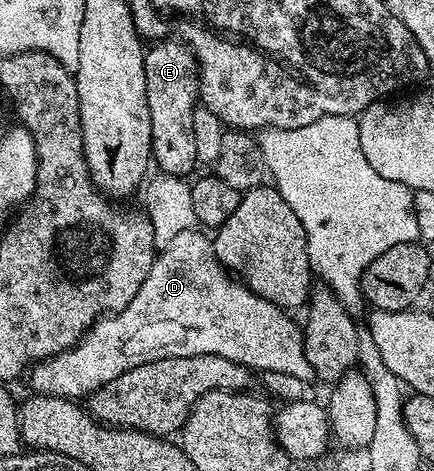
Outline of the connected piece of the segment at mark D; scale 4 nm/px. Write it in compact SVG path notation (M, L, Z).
M190 230L179 234L179 238L175 238L171 243L164 245L157 253L157 259L153 261L151 270L147 274L147 278L143 282L143 286L139 286L139 294L135 294L135 298L131 298L131 302L127 302L127 306L123 310L112 313L100 320L81 337L80 342L74 348L68 348L66 352L60 352L58 356L53 356L49 360L42 360L41 363L33 365L28 373L27 381L33 387L34 393L43 396L67 396L70 398L87 398L95 390L99 390L103 386L107 386L107 382L111 382L115 378L119 378L119 374L123 374L127 370L131 370L135 366L143 366L147 362L155 362L159 358L179 358L180 356L194 356L195 354L219 354L219 358L231 358L231 362L239 362L245 368L256 370L258 368L261 374L267 372L279 372L281 374L292 374L295 378L303 378L312 381L314 379L311 370L311 362L307 362L307 354L305 353L305 338L302 329L292 320L290 313L284 308L280 308L277 304L272 304L267 298L263 298L260 294L255 293L242 282L240 279L234 278L227 271L224 264L218 260L217 255L213 253L212 239L204 231Z

